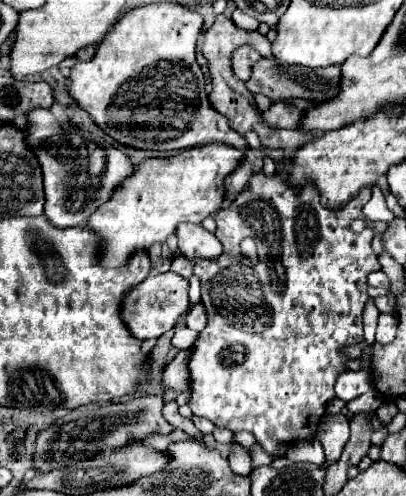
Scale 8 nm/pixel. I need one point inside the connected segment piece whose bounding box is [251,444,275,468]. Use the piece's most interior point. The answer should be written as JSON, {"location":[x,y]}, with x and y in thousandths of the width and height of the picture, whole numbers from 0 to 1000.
{"location":[640,923]}

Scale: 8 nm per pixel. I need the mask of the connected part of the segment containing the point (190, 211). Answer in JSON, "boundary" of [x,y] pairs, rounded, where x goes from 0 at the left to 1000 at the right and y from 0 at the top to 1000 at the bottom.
{"boundary":[[[515,286],[451,302],[421,319],[367,319],[308,359],[273,399],[249,411],[219,440],[219,460],[254,480],[244,528],[273,540],[303,536],[337,504],[362,504],[377,492],[401,492],[446,448],[495,452],[510,435],[544,423],[554,411],[554,359],[603,319],[599,298],[569,290]]]}

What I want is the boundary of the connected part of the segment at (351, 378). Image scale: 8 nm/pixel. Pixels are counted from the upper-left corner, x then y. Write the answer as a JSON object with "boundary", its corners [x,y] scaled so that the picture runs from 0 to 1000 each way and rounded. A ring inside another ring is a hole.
{"boundary":[[[850,746],[840,750],[840,758],[830,762],[830,774],[825,774],[825,794],[830,802],[860,810],[899,790],[919,790],[919,770],[914,770],[914,750],[909,746],[879,746],[879,750],[865,750],[865,746]]]}

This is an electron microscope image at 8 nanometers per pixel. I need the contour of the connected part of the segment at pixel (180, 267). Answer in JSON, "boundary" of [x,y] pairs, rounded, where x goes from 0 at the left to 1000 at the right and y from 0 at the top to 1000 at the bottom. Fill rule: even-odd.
{"boundary":[[[436,516],[421,524],[421,544],[451,560],[466,560],[475,556],[475,532],[480,532],[475,524],[451,524],[446,516]]]}

